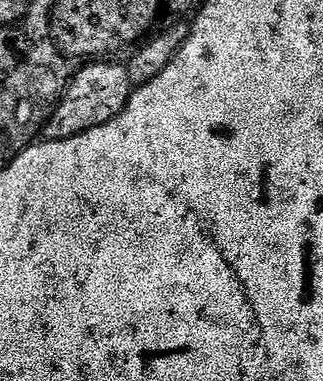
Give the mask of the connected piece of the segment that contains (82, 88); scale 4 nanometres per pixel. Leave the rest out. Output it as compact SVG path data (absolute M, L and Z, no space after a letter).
M105 60L96 61L91 64L85 65L84 68L82 68L78 74L73 77L73 79L70 81L70 86L66 88L66 93L64 96L62 96L62 102L57 105L54 109L54 114L51 115L48 120L46 120L45 126L44 126L44 137L45 140L48 141L59 141L60 139L72 139L76 135L80 135L81 133L86 133L91 129L92 127L100 127L104 123L108 123L118 112L126 106L128 103L128 99L130 98L131 92L132 92L132 86L130 84L130 80L128 79L128 71L126 70L125 64L119 63L119 65L110 65L114 63L107 63Z

